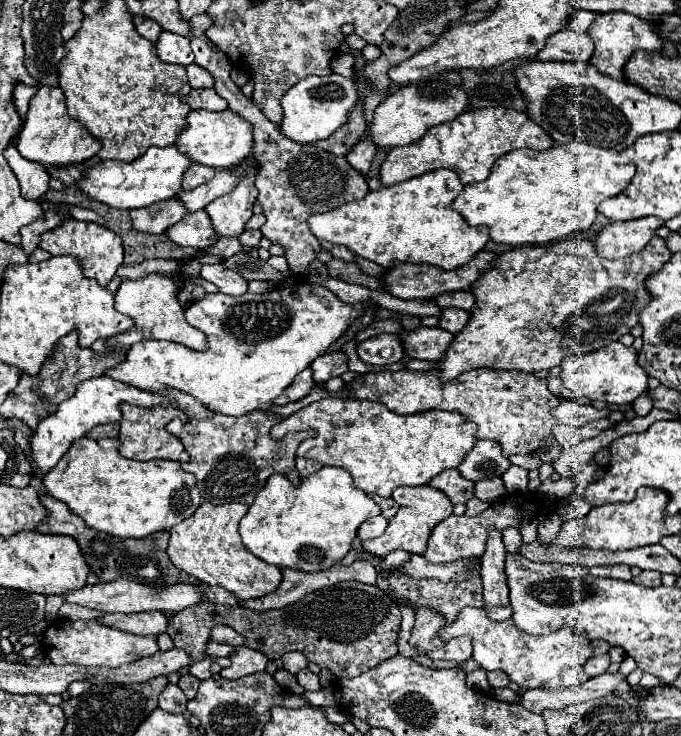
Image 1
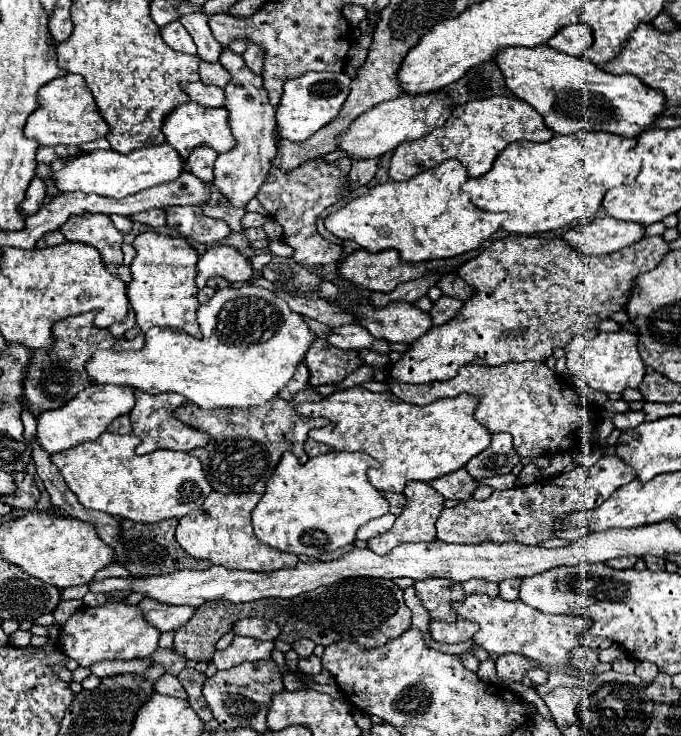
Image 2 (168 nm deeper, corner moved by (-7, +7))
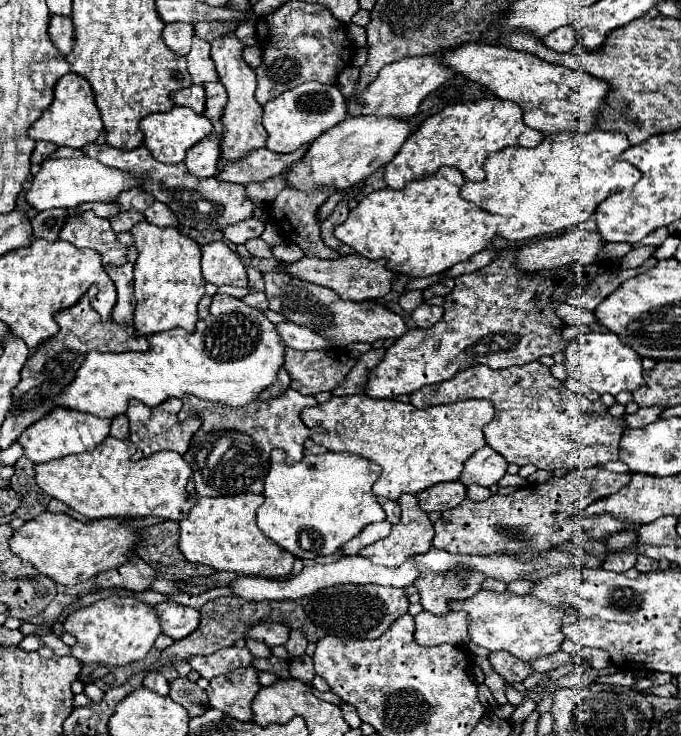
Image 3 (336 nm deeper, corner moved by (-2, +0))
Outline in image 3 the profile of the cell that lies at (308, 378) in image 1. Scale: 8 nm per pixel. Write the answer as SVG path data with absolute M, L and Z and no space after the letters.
M281 369L281 371L279 371L277 381L275 381L267 391L265 391L265 397L267 397L267 399L271 399L271 397L279 397L279 395L283 395L283 393L289 389L289 383L291 383L289 373L287 373L285 369Z

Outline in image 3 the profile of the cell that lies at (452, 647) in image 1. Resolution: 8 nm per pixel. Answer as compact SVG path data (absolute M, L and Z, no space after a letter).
M421 611L415 617L415 641L423 647L435 647L441 643L467 645L469 625L471 621L467 619L465 611L451 611L445 617Z

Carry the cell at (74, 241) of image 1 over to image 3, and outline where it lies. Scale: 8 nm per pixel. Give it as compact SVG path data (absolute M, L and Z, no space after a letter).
M93 211L69 217L61 229L59 239L69 241L81 249L95 249L101 255L103 265L127 263L125 259L127 249L117 241L109 221L95 217Z

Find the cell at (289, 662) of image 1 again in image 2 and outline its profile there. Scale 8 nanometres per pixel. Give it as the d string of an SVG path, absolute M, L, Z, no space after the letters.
M300 638L300 640L296 640L294 644L292 644L292 650L300 656L300 658L308 658L310 654L312 654L312 650L314 650L314 642L312 640L308 640L308 638Z

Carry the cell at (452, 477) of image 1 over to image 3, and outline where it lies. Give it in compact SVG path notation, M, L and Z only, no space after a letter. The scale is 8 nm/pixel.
M461 481L455 483L437 483L435 487L429 487L427 491L417 493L419 505L423 511L447 511L457 507L467 495L467 489Z

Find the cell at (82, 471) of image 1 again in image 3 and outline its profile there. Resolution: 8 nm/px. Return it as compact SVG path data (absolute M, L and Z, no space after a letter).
M107 437L93 451L35 465L35 479L47 495L63 501L87 519L161 517L183 521L197 501L187 491L191 465L173 451L159 451L139 461L131 461L131 455L133 443L129 439L115 441Z

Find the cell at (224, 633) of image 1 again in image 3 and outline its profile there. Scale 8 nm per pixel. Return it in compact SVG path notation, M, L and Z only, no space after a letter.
M259 623L253 625L247 633L247 639L257 639L261 643L265 643L267 647L275 647L275 645L285 645L289 639L289 629L281 623Z

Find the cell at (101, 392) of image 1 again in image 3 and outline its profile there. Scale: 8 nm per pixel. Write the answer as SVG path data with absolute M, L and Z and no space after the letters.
M57 407L55 411L47 413L37 423L27 427L17 441L23 445L25 457L29 461L47 463L47 461L53 461L53 459L59 459L65 455L95 449L109 435L109 425L111 425L109 419L99 419L95 415L83 415L79 411L69 411L65 407Z

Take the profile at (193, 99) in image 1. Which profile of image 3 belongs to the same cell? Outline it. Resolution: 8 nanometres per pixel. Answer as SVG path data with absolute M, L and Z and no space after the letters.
M191 85L187 89L181 89L173 95L175 105L185 105L191 107L195 113L203 113L205 111L205 89L203 85Z

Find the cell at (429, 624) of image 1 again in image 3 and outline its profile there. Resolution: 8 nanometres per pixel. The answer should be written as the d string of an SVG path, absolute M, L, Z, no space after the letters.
M421 565L421 575L415 581L415 587L421 595L419 603L423 605L423 609L443 617L449 613L449 601L475 595L481 589L483 579L485 577L481 573L463 567L459 567L459 571L449 571L447 575L437 575Z

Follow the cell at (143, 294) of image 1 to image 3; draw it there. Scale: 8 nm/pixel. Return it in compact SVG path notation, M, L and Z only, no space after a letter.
M147 221L131 229L133 247L139 251L135 261L135 319L137 335L151 335L181 327L195 331L197 303L203 297L205 281L201 277L201 249L197 241L183 235L175 227L155 227Z

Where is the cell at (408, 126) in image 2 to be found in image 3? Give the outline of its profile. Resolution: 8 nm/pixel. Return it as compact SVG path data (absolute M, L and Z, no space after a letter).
M381 115L347 117L343 123L339 123L339 127L331 127L327 135L321 135L319 139L315 139L315 143L311 143L307 155L291 165L287 181L291 187L303 191L319 187L335 187L343 191L349 185L365 181L379 167L387 165L413 131L415 129L411 129L411 123L407 119Z

